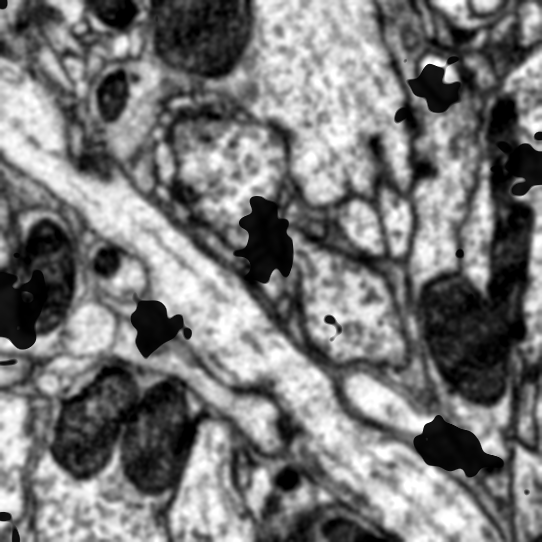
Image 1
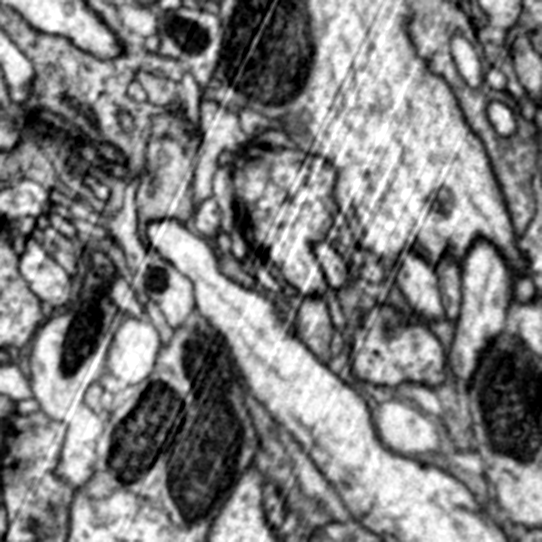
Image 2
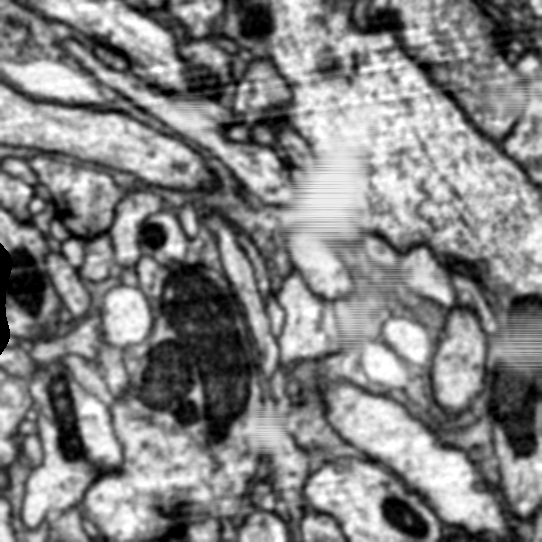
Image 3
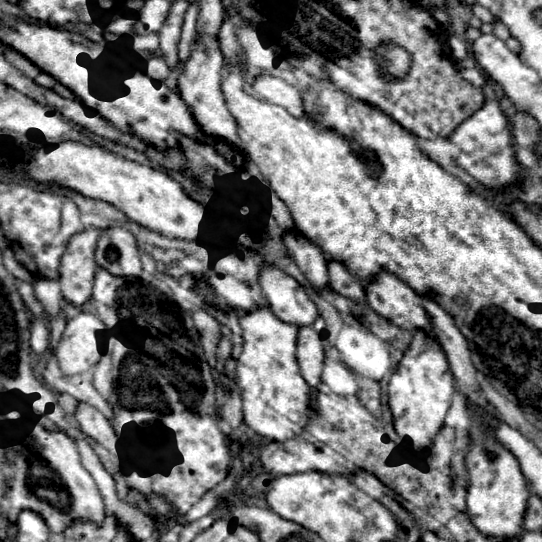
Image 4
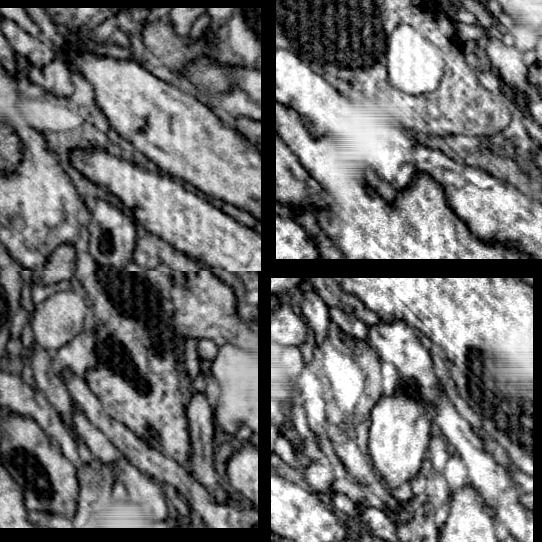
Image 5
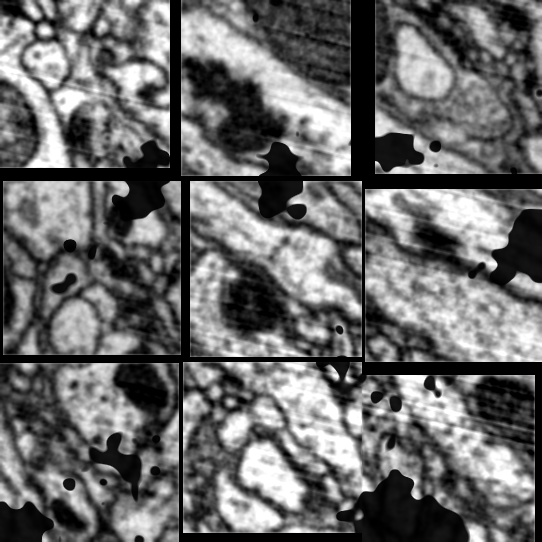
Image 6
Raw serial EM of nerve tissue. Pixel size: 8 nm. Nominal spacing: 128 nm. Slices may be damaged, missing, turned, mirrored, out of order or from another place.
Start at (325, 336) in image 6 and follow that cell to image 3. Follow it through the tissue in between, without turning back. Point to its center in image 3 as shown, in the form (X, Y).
(322, 269)

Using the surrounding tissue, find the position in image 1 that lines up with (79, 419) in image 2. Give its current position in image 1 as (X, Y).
(35, 400)

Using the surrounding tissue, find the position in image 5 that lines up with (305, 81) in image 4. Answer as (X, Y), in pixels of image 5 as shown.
(324, 73)

